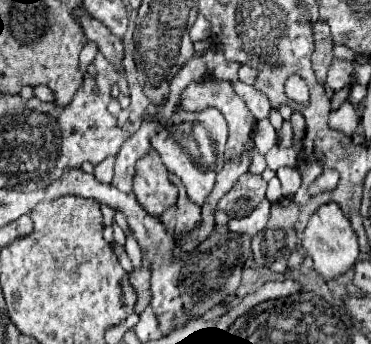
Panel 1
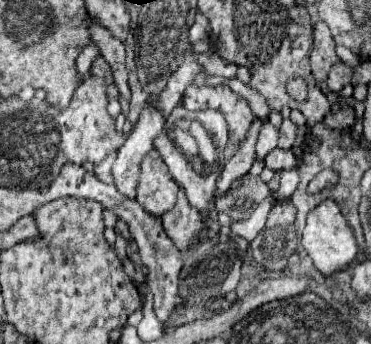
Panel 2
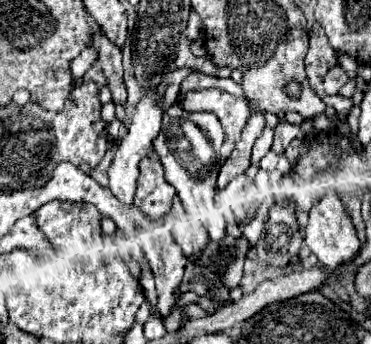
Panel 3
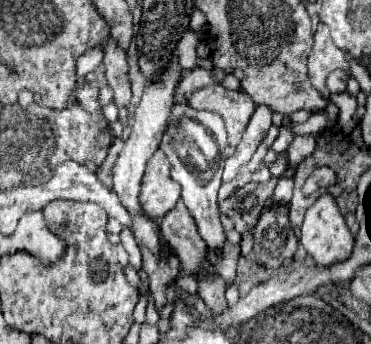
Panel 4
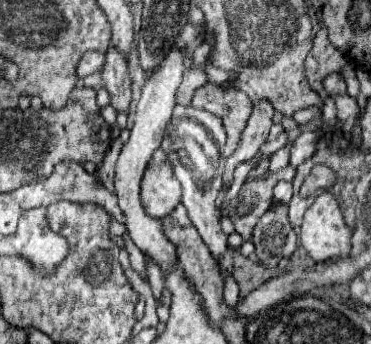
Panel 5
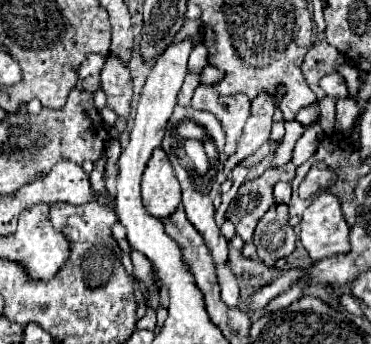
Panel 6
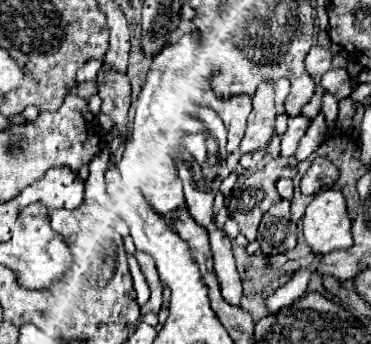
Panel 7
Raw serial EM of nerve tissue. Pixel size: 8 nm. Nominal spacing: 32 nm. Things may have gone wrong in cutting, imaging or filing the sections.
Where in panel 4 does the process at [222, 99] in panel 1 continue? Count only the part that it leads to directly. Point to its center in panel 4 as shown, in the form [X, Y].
[236, 108]

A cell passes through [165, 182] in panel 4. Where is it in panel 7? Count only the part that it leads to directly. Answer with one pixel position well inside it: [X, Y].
[163, 191]

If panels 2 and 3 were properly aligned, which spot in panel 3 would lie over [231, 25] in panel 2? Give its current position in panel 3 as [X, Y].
[227, 27]

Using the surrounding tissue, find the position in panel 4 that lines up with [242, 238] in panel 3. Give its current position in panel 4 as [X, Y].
[238, 240]

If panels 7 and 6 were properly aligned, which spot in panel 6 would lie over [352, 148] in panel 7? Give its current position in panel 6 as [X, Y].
[349, 152]

